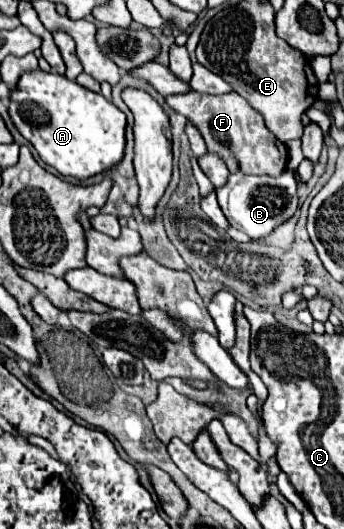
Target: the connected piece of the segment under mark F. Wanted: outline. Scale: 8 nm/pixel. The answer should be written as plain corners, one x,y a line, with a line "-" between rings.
235,91
225,95
181,93
167,95
167,105
185,115
203,135
207,149
223,159
229,171
243,171
247,175
279,177
287,165
287,147
267,129
263,117

